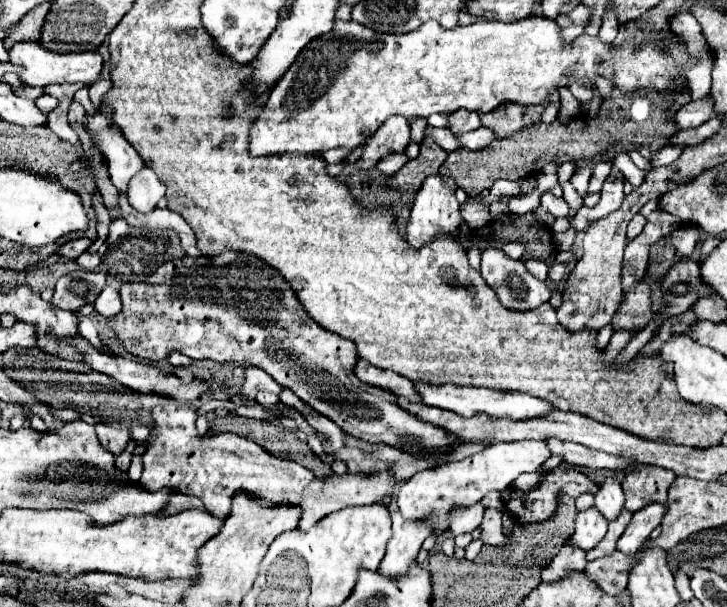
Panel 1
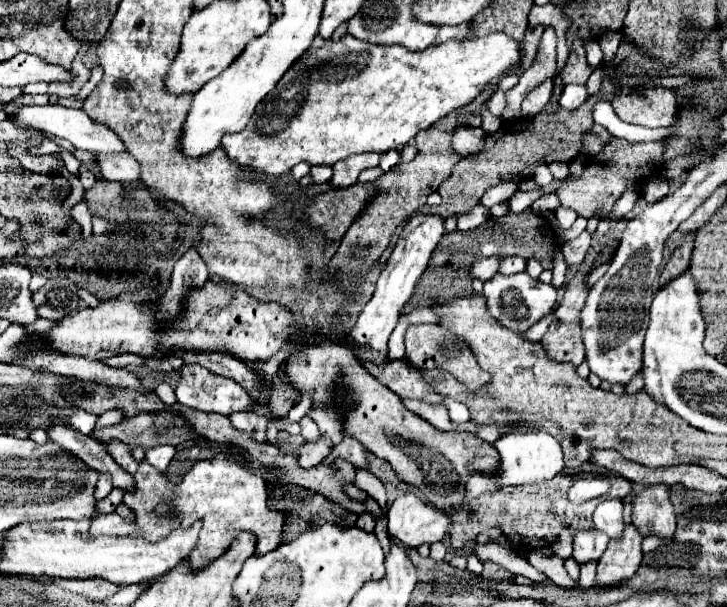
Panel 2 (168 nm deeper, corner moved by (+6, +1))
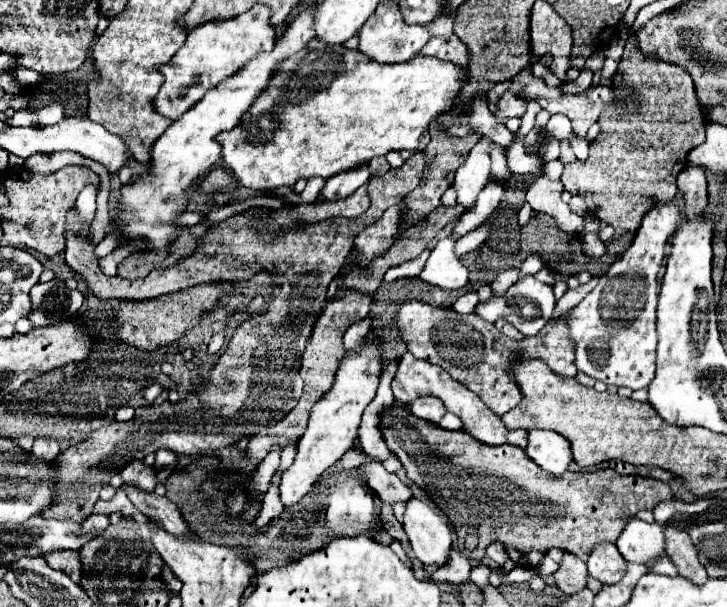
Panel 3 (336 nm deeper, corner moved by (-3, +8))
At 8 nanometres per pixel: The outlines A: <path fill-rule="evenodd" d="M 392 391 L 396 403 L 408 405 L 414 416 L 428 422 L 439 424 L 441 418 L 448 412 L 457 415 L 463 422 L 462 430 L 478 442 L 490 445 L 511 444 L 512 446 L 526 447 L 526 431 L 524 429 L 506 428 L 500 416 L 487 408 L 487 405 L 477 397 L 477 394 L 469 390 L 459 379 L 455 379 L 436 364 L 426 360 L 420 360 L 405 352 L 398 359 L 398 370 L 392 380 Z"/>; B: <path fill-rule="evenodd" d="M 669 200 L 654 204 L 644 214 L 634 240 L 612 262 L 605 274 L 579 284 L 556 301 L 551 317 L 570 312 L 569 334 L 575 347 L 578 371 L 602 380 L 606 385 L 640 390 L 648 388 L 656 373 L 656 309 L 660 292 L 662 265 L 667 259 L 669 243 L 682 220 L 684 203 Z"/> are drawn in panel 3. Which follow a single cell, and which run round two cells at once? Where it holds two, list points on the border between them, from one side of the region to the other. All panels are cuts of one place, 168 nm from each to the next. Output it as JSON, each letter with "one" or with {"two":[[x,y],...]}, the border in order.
{"A":{"two":[[407,404],[420,396],[435,395],[448,410]]},"B":{"two":[[598,277],[597,283],[569,311]]}}

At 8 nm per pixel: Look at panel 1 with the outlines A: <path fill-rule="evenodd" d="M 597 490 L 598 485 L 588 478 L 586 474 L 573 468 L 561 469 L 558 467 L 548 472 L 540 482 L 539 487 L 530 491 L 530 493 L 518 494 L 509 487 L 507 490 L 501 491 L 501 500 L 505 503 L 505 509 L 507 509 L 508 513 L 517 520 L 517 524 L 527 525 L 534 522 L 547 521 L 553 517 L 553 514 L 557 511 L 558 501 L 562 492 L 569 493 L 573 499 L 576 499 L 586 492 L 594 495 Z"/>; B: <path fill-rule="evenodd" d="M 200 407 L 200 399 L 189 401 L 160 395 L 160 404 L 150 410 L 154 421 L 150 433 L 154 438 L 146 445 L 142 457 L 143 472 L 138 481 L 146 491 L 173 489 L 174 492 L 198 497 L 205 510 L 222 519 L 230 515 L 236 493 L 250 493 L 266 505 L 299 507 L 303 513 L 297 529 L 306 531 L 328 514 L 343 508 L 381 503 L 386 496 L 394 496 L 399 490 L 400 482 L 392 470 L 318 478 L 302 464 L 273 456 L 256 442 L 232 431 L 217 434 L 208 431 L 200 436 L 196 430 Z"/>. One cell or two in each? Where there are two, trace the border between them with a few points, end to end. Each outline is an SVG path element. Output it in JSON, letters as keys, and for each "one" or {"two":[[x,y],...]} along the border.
{"A":"one","B":"one"}

